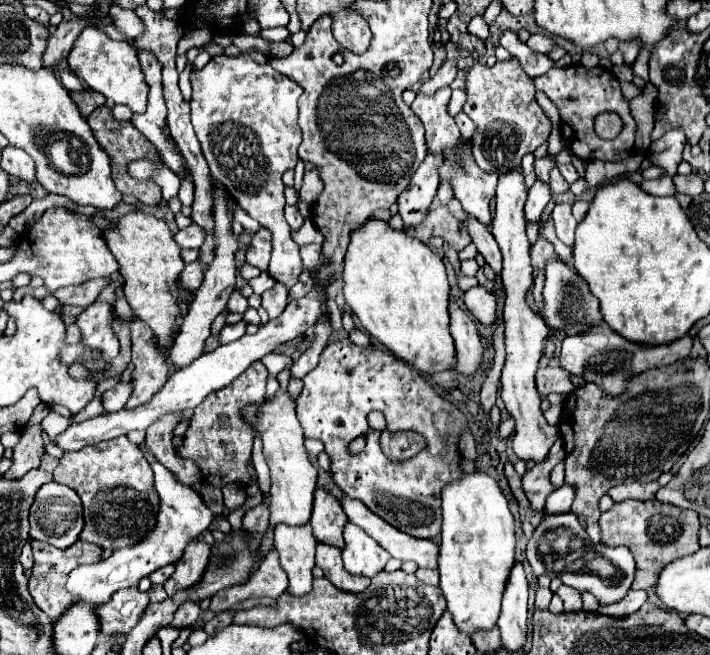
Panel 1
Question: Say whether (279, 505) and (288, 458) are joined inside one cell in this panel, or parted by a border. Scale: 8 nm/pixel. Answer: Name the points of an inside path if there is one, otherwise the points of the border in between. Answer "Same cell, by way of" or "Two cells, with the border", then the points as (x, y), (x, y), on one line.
Same cell, by way of (283, 482)

